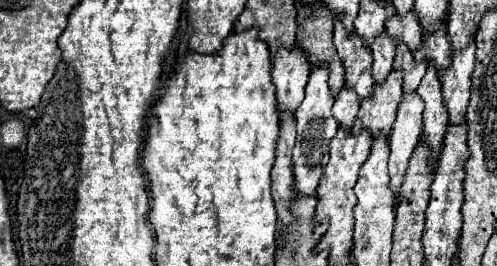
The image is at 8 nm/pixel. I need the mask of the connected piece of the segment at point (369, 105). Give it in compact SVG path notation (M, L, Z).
M392 71L382 85L374 85L370 99L362 101L352 133L370 131L372 137L390 137L396 109L402 101L402 71Z

